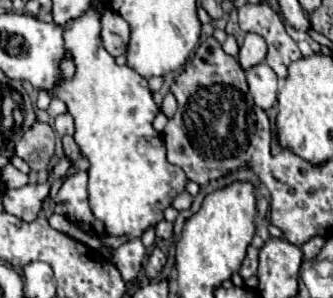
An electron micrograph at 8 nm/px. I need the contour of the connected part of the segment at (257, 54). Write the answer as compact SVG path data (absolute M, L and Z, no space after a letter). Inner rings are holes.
M247 34L243 46L239 48L237 60L243 68L251 68L253 64L263 62L265 60L265 40L261 40L261 36Z

